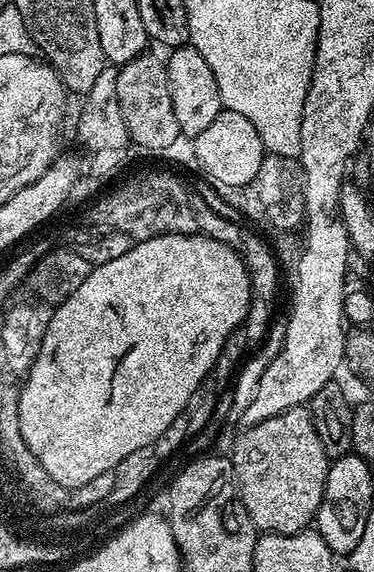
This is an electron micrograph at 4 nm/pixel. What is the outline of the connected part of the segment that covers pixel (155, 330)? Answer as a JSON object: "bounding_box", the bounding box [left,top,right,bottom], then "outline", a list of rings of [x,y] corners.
{"bounding_box":[20,232,250,490],"outline":[[[201,232],[180,234],[163,233],[158,237],[137,240],[128,250],[110,262],[95,266],[86,275],[81,286],[69,295],[60,306],[53,311],[52,318],[41,340],[40,353],[27,371],[20,390],[20,423],[22,439],[30,451],[38,459],[38,463],[68,490],[79,489],[98,479],[103,472],[115,470],[127,456],[152,447],[155,440],[164,432],[177,424],[185,412],[191,395],[209,380],[216,365],[219,352],[224,348],[233,332],[243,326],[248,318],[250,307],[250,279],[244,266],[244,260],[226,243],[218,243],[218,239],[210,239]]]}

